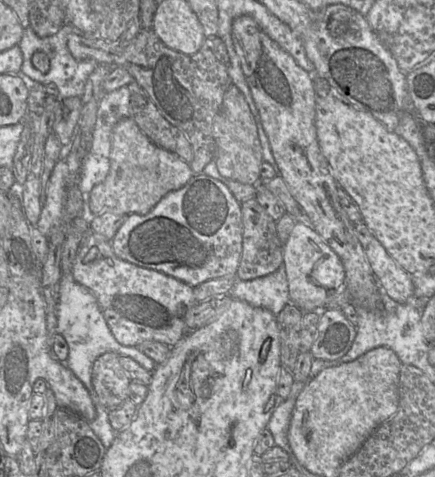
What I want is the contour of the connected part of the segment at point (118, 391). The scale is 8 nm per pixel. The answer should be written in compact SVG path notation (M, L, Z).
M106 352L95 360L91 379L100 403L108 411L129 397L131 379L120 362L120 355L115 352Z

